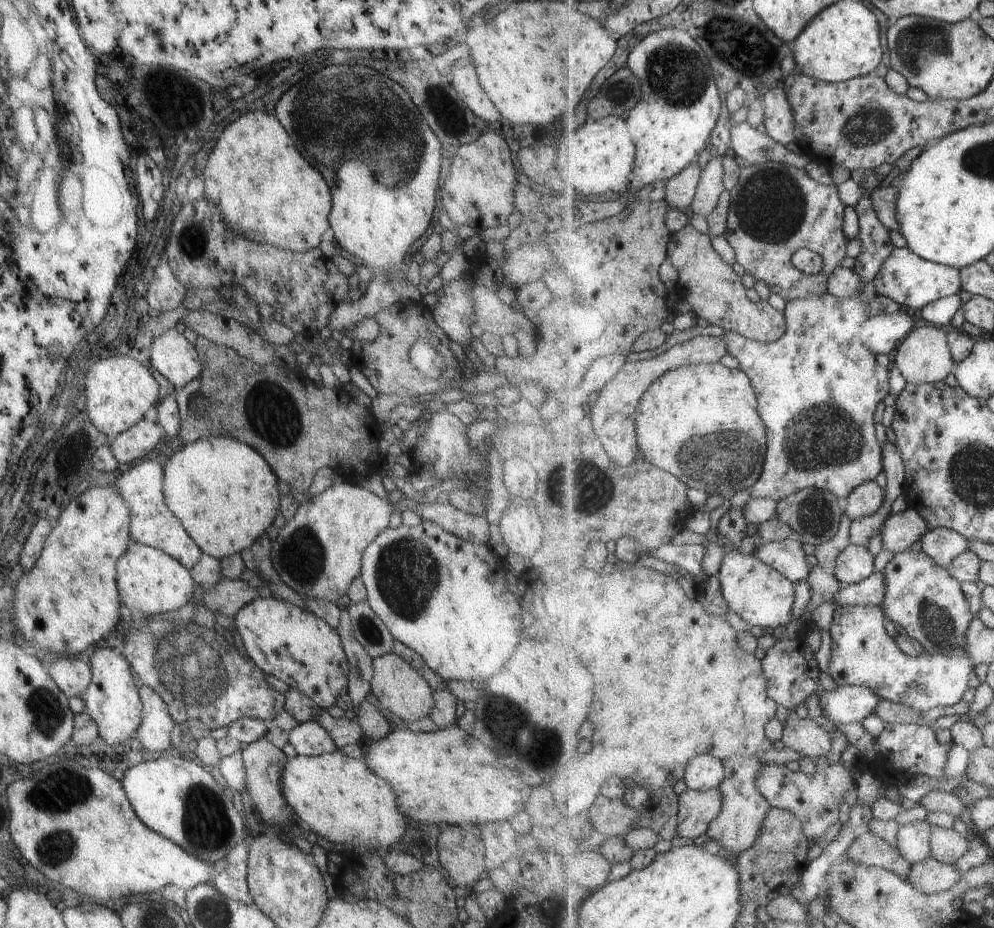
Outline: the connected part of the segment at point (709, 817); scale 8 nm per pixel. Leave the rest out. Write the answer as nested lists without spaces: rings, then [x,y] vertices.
[[[688,789],[679,795],[679,838],[694,840],[709,832],[711,822],[721,814],[723,794],[721,789],[699,792]]]

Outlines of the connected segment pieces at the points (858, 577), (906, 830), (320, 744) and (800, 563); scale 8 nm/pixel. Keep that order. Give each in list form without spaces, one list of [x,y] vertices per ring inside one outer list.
[[[851,544],[835,560],[833,574],[841,585],[853,585],[865,581],[875,572],[875,556],[863,546]]]
[[[924,820],[900,826],[898,850],[912,866],[932,857],[931,832],[933,825]]]
[[[299,722],[289,733],[287,743],[297,755],[317,756],[333,752],[333,740],[325,734],[325,730],[317,722]]]
[[[798,537],[763,544],[756,550],[755,556],[773,566],[793,583],[807,580],[811,566],[815,563],[812,556],[803,552]]]

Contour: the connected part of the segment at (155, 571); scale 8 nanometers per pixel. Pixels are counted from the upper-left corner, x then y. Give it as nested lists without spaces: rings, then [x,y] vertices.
[[[129,542],[115,563],[114,573],[119,604],[128,610],[137,610],[146,617],[170,614],[192,598],[194,583],[189,572],[161,550],[137,542]]]

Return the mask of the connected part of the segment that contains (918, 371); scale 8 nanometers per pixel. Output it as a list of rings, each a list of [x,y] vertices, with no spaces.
[[[920,323],[911,334],[904,338],[897,347],[894,364],[901,373],[906,383],[921,386],[934,384],[939,380],[945,380],[947,376],[954,374],[956,359],[953,358],[951,346],[948,341],[948,330],[943,330],[932,323]]]

